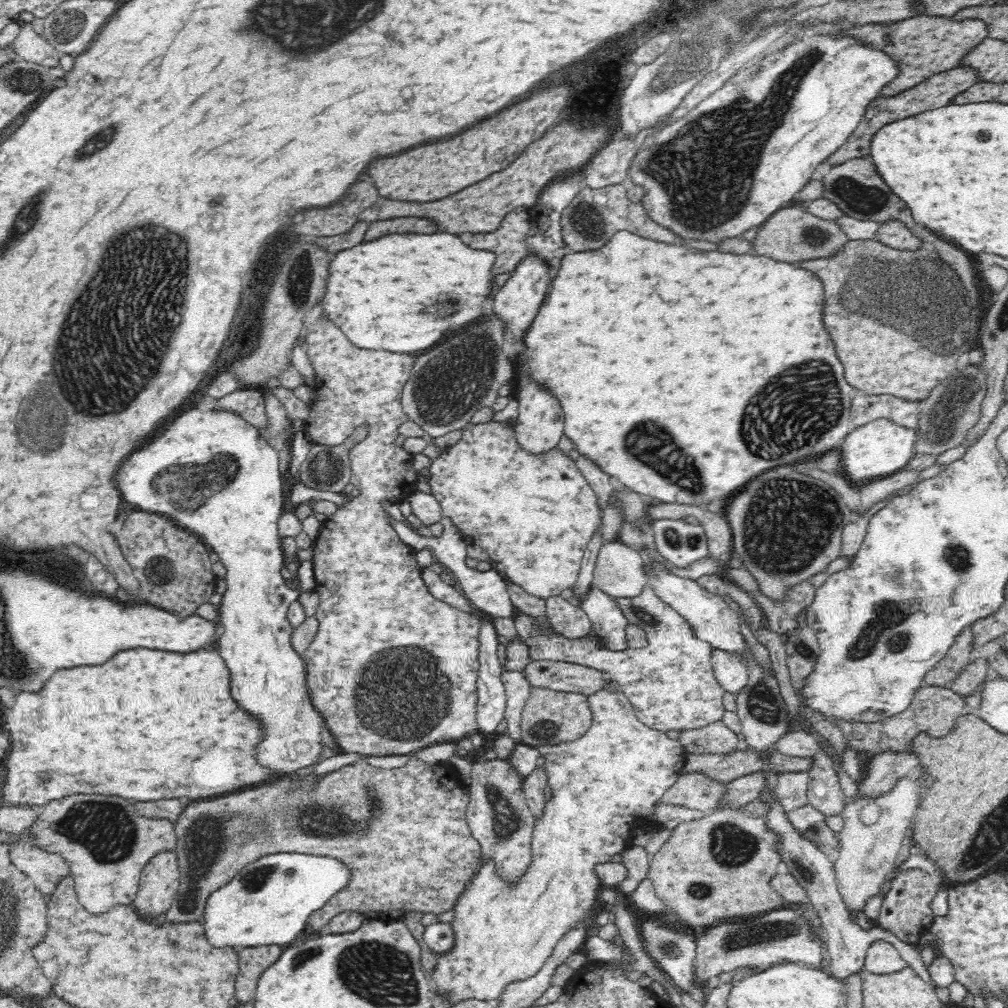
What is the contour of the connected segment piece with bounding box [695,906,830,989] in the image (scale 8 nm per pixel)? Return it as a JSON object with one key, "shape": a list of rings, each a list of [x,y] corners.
{"shape":[[[794,907],[768,912],[756,917],[737,919],[733,922],[720,922],[712,928],[704,929],[695,939],[695,975],[703,989],[707,989],[706,981],[713,975],[730,972],[736,967],[754,965],[770,966],[776,961],[797,962],[824,970],[824,962],[828,958],[825,948],[824,933],[818,931],[820,926],[802,915]]]}

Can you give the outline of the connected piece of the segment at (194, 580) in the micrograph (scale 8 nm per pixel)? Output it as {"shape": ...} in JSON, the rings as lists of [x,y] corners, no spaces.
{"shape":[[[134,512],[126,516],[122,530],[116,533],[116,540],[139,583],[139,598],[143,602],[186,618],[194,615],[196,608],[214,593],[217,577],[212,572],[208,550],[198,538],[176,528],[168,518]]]}

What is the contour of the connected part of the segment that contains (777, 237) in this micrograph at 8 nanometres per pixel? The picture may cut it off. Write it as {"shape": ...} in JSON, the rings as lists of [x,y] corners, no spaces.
{"shape":[[[783,206],[760,226],[760,230],[752,240],[752,248],[756,250],[756,254],[770,256],[778,262],[790,262],[790,252],[794,254],[794,260],[828,258],[828,255],[836,254],[838,247],[848,240],[849,238],[834,220],[818,218],[815,214],[809,213],[804,206]]]}

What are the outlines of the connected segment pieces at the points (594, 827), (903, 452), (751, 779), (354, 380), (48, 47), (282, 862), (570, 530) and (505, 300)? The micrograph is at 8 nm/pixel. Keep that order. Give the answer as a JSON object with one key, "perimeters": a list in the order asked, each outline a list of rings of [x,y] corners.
{"perimeters":[[[[620,689],[616,691],[599,690],[587,696],[587,703],[589,712],[591,712],[591,723],[584,734],[580,735],[576,740],[572,740],[572,742],[560,742],[560,744],[548,744],[539,747],[541,756],[546,759],[544,768],[547,771],[549,777],[548,785],[553,790],[553,794],[552,798],[544,804],[544,810],[542,810],[540,816],[534,818],[531,842],[529,844],[529,854],[531,854],[531,857],[529,858],[528,868],[524,870],[524,874],[516,882],[511,882],[511,880],[507,880],[507,878],[503,878],[499,874],[496,861],[494,859],[488,859],[482,864],[472,882],[470,882],[465,891],[460,895],[459,901],[453,907],[454,918],[450,923],[454,929],[454,948],[448,954],[436,955],[436,966],[428,974],[432,984],[433,994],[440,994],[450,1005],[454,1001],[467,998],[482,1000],[495,999],[504,988],[504,985],[516,979],[534,976],[540,970],[542,963],[550,956],[552,950],[555,949],[560,938],[570,932],[570,930],[576,930],[588,918],[603,887],[602,880],[599,878],[596,868],[600,864],[610,862],[614,854],[621,854],[622,850],[625,850],[630,844],[634,845],[630,840],[634,840],[633,831],[636,828],[647,827],[672,830],[681,822],[699,819],[704,815],[702,811],[665,804],[663,802],[665,795],[668,793],[668,789],[675,784],[678,777],[684,772],[683,766],[686,761],[687,752],[678,740],[672,740],[662,730],[652,730],[652,727],[648,728],[648,725],[640,721],[636,714],[634,714],[635,710],[628,700],[627,695]]],[[[884,418],[857,426],[848,433],[839,449],[840,456],[842,456],[842,470],[844,470],[846,478],[850,480],[850,484],[862,486],[862,484],[884,479],[886,476],[904,469],[915,456],[915,433],[914,430],[898,426],[895,422]]],[[[758,771],[737,778],[728,783],[729,796],[725,799],[725,802],[731,804],[731,809],[742,808],[758,795],[761,795],[766,784],[768,784],[766,771]]],[[[318,318],[316,322],[312,322],[310,326],[306,326],[306,336],[304,336],[304,344],[306,344],[306,356],[314,368],[314,392],[316,392],[316,402],[312,402],[310,406],[310,416],[316,420],[326,420],[326,422],[303,422],[305,433],[310,437],[314,445],[321,444],[324,446],[338,446],[348,436],[360,428],[366,426],[368,434],[360,443],[354,445],[349,450],[349,459],[351,460],[351,479],[350,484],[354,484],[360,494],[356,497],[349,497],[339,509],[331,514],[322,524],[319,536],[313,542],[313,565],[315,574],[314,591],[320,594],[319,604],[317,606],[316,617],[318,617],[318,632],[314,640],[308,645],[308,648],[301,654],[305,666],[305,685],[309,694],[311,705],[317,710],[321,718],[324,720],[324,726],[334,736],[334,742],[340,747],[341,752],[360,752],[362,755],[368,756],[388,756],[416,753],[417,751],[445,742],[458,743],[462,738],[466,738],[470,734],[479,732],[477,723],[477,668],[478,668],[478,616],[477,614],[466,614],[450,604],[438,600],[434,597],[428,586],[422,580],[423,568],[415,559],[414,548],[408,546],[401,540],[397,531],[392,525],[392,519],[388,511],[384,510],[386,502],[402,502],[410,498],[417,491],[416,483],[419,480],[413,465],[413,453],[404,449],[404,445],[398,446],[396,438],[400,434],[399,426],[408,421],[408,415],[404,412],[401,405],[401,396],[404,386],[410,380],[412,368],[416,364],[416,358],[410,354],[384,354],[384,352],[376,352],[376,350],[366,350],[358,348],[350,344],[347,336],[340,332],[340,328],[332,322],[332,320],[324,320]]],[[[20,22],[20,31],[13,41],[13,47],[16,54],[26,62],[48,68],[60,65],[60,53],[44,35],[37,34],[30,23]]],[[[288,851],[251,862],[226,886],[212,892],[204,910],[206,938],[216,945],[253,947],[288,944],[308,926],[308,918],[322,909],[353,878],[348,863],[332,855]]],[[[492,419],[483,424],[465,424],[462,429],[460,440],[453,446],[449,446],[443,450],[440,456],[436,457],[432,466],[429,468],[428,483],[430,492],[438,499],[441,504],[443,515],[452,519],[456,527],[463,533],[469,544],[480,546],[488,558],[491,560],[493,569],[501,574],[508,582],[521,586],[528,594],[536,598],[541,598],[544,601],[552,596],[559,596],[560,592],[568,590],[575,582],[578,571],[580,570],[581,562],[584,558],[584,553],[592,536],[596,535],[601,528],[601,518],[603,510],[600,508],[600,501],[597,500],[594,489],[588,484],[580,469],[569,455],[564,454],[558,445],[536,453],[536,451],[528,451],[516,439],[515,422],[496,421]]],[[[529,255],[527,258],[518,264],[512,274],[512,278],[500,288],[500,292],[494,298],[492,304],[492,314],[502,322],[504,332],[508,332],[516,344],[524,346],[524,338],[528,334],[528,330],[532,328],[534,318],[538,316],[538,310],[544,302],[546,290],[548,290],[548,274],[544,274],[544,270],[548,270],[540,259],[536,256]]]]}

